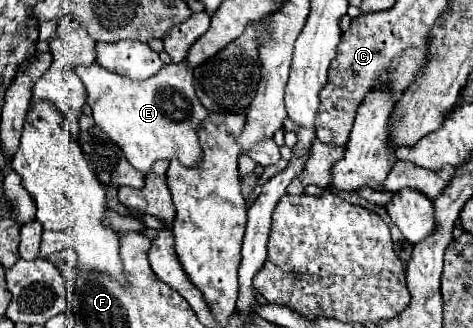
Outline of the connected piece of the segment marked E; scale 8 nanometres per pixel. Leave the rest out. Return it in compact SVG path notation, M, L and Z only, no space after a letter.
M184 62L168 64L158 74L146 80L130 80L108 72L100 64L78 66L76 74L86 86L86 102L92 108L96 126L100 126L122 148L126 160L146 174L160 158L178 158L184 166L196 166L202 150L198 146L196 128L206 118L208 110L198 102L192 84L192 68Z

